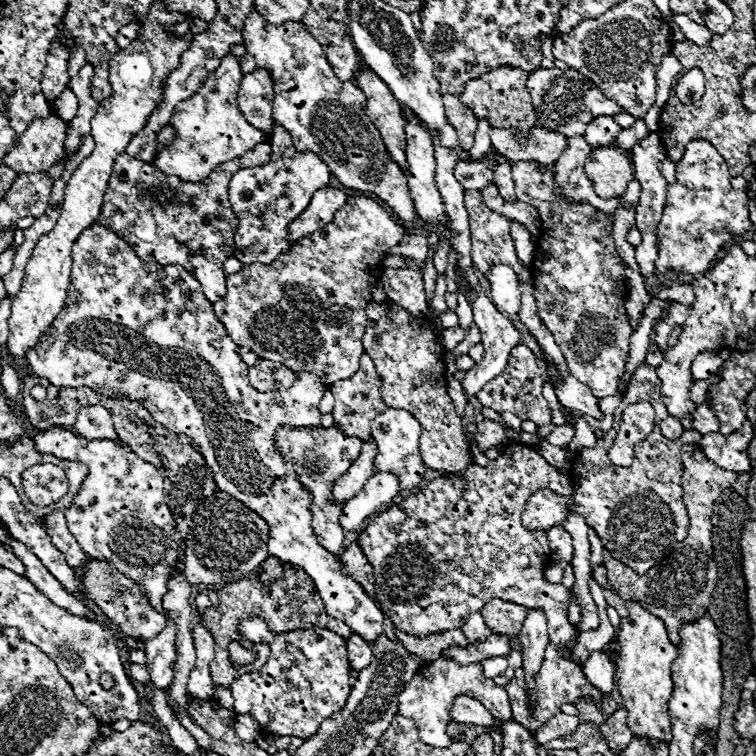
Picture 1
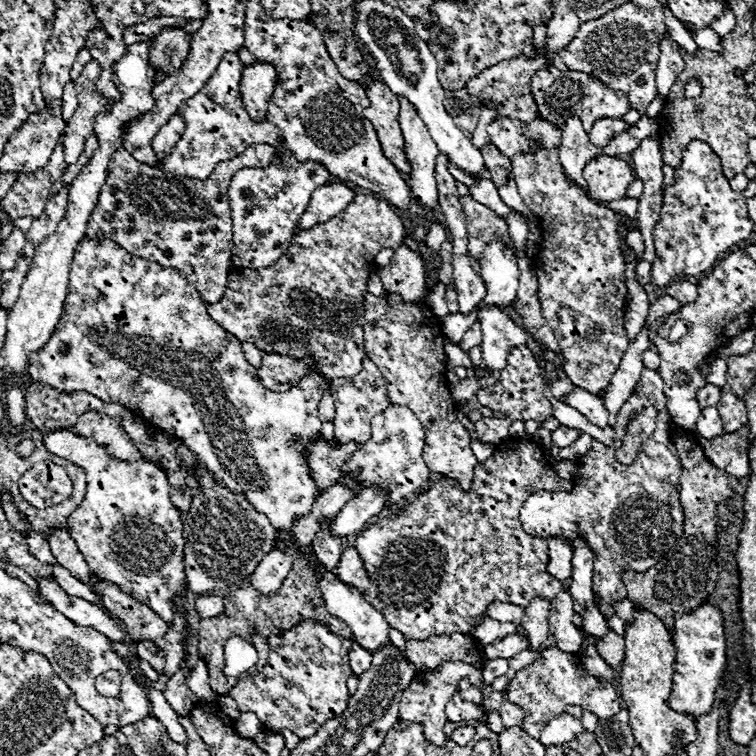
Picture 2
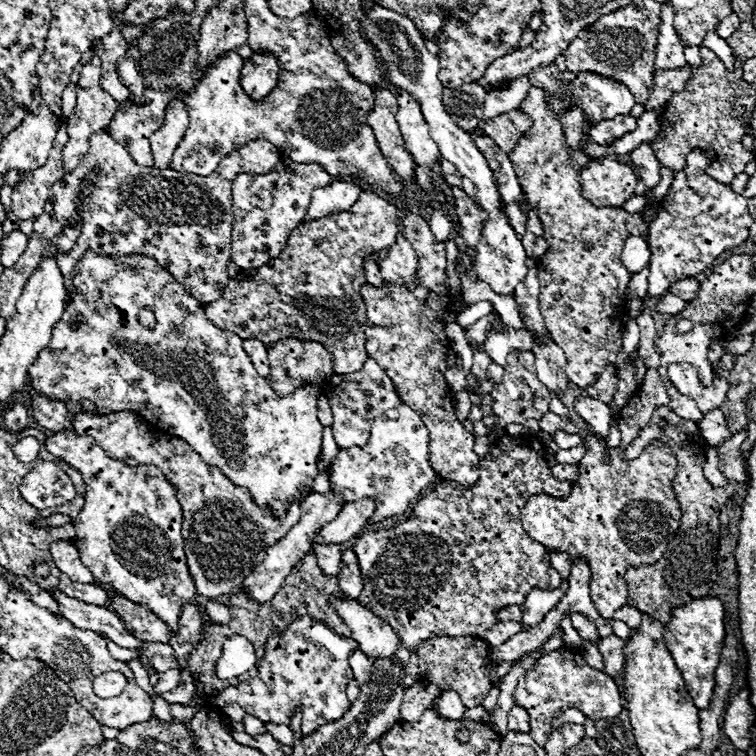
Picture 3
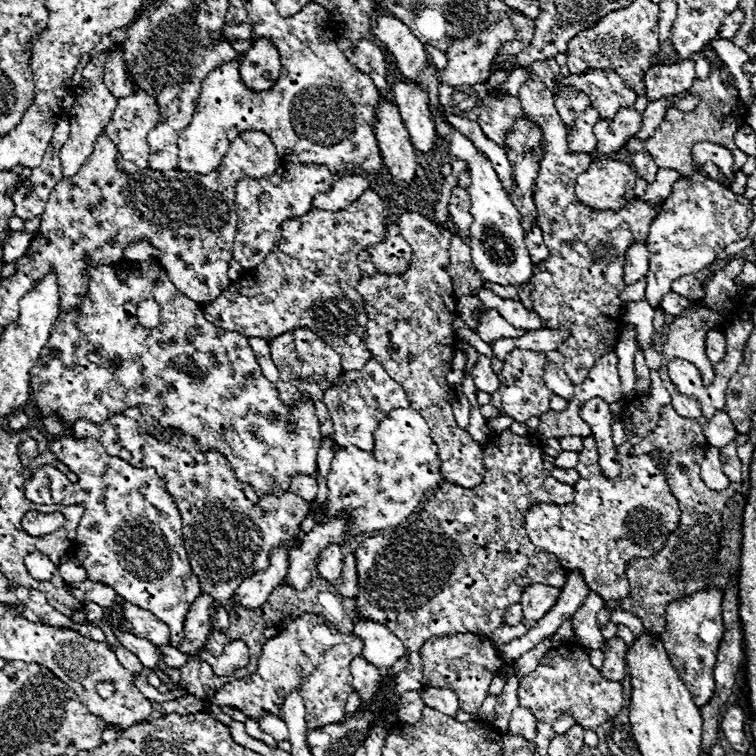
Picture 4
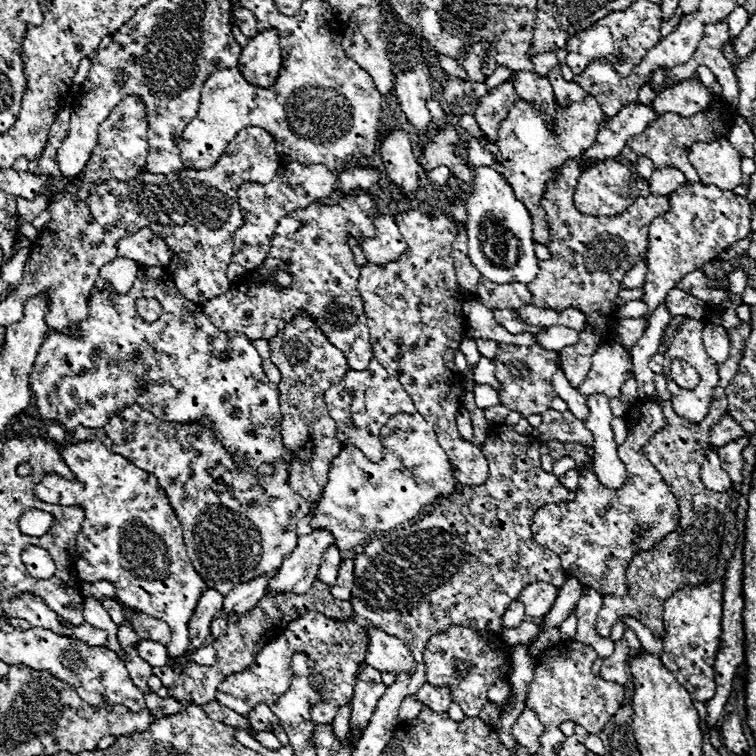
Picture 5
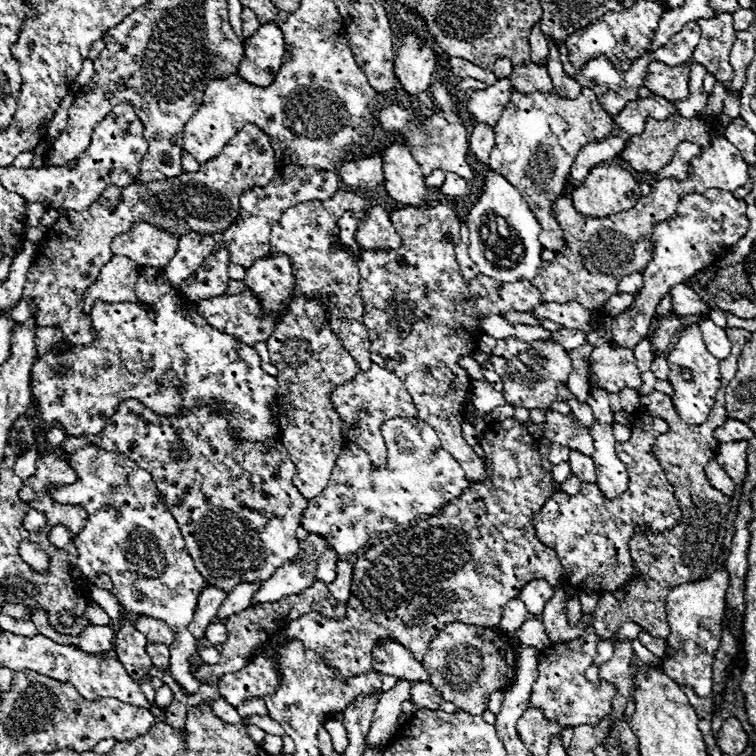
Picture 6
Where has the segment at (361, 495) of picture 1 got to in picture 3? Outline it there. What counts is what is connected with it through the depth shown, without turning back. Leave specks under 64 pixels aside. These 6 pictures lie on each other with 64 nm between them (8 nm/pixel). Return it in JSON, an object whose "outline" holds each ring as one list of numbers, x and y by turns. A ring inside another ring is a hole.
{"outline":[[372,498,356,500,352,504,344,504,342,510,338,512,336,520,328,522,314,538,314,544,326,544,326,542,336,542,342,544,350,540,352,536,358,536,364,526,368,524,368,518,374,514,376,502]]}

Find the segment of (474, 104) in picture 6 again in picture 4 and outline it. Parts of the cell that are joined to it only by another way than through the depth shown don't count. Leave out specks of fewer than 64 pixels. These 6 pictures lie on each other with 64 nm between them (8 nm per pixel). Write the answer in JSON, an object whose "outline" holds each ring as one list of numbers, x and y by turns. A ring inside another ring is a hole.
{"outline":[[508,96,502,100,486,98,480,110,478,124,492,142,496,142,500,148,506,150,504,138,506,138,506,132,514,126,516,118,524,118,518,98,508,98]]}

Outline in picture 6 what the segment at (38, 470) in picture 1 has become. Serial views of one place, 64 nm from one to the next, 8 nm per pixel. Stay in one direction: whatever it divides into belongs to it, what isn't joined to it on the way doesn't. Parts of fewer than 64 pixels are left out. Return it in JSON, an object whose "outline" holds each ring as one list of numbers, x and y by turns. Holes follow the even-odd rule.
{"outline":[[88,444,72,452,68,464,76,472,78,481,52,486,50,496,62,504,80,504,88,512,88,524,74,540,78,568,88,580,108,574,114,582,112,594,126,612,160,618,172,628,176,640,170,646,170,672,188,694,194,694,200,684,194,680,190,666,198,646,188,624,206,582,186,552,178,522,158,494,152,476,126,456]]}

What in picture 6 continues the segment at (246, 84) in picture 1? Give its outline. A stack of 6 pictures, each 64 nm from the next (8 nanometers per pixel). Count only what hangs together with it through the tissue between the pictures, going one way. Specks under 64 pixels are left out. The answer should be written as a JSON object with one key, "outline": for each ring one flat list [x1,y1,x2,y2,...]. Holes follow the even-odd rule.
{"outline":[[276,24,260,26,256,36,250,36,244,44,244,60,238,74,254,86,270,86,282,66,284,36]]}

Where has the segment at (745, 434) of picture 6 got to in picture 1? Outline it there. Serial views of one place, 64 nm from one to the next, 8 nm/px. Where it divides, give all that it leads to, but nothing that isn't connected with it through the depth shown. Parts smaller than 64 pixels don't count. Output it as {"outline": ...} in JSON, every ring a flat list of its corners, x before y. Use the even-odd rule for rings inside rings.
{"outline":[[698,404,698,408,692,414,692,430,706,436,710,432,718,432,718,428,720,428,720,424,718,424,718,418,714,416,714,412,706,404]]}

